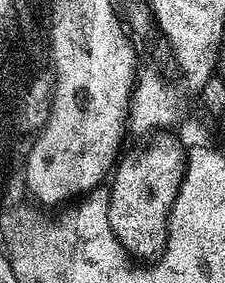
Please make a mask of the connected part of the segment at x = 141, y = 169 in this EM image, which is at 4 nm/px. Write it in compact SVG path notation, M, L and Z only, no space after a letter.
M174 134L155 135L147 148L142 148L139 152L130 152L126 157L123 155L113 169L112 179L109 181L111 184L110 188L108 187L106 213L112 226L112 234L116 234L120 246L124 246L124 250L138 262L153 261L165 250L166 229L170 226L170 207L174 205L174 199L182 185L182 175L186 172L187 149L182 148L181 142L170 135Z

